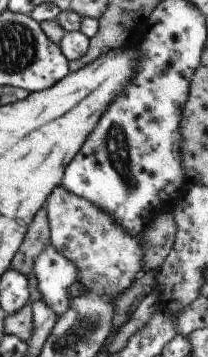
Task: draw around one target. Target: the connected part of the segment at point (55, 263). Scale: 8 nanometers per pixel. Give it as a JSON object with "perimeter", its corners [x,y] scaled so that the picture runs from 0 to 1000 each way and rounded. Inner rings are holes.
{"perimeter":[[[250,686],[168,725],[159,742],[178,810],[202,821],[202,843],[231,852],[288,888],[341,857],[327,804],[375,787],[365,745],[327,731]]]}

